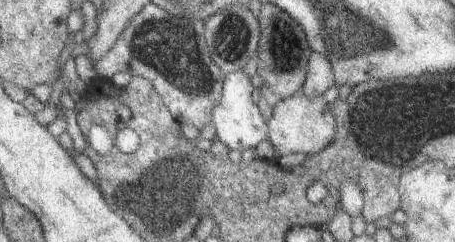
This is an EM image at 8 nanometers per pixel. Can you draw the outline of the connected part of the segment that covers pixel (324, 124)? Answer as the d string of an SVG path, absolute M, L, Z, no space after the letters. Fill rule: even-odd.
M299 92L281 100L272 116L266 121L268 140L274 147L276 156L301 152L306 156L316 154L332 143L336 138L336 119L329 104L322 98L308 98Z

